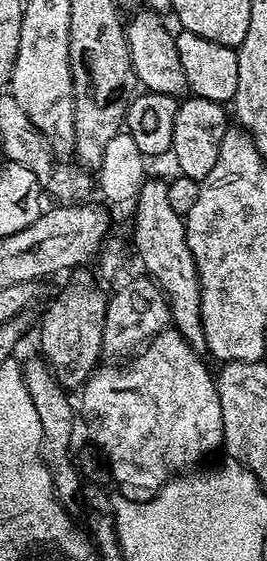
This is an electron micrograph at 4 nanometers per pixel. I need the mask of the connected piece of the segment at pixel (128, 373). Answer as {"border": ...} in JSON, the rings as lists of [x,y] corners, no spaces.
{"border":[[[167,327],[150,340],[149,345],[125,363],[102,363],[86,380],[80,390],[80,417],[86,420],[90,437],[102,448],[110,473],[130,489],[143,489],[153,495],[171,477],[197,466],[201,457],[213,449],[221,450],[224,419],[220,411],[220,395],[216,377],[206,370],[203,358],[180,335],[177,329]]]}

